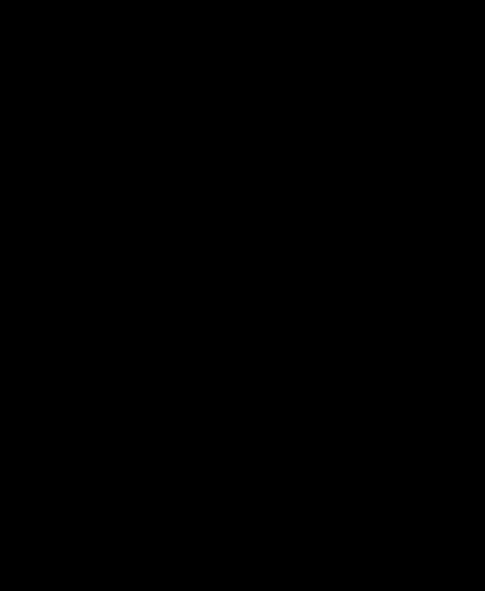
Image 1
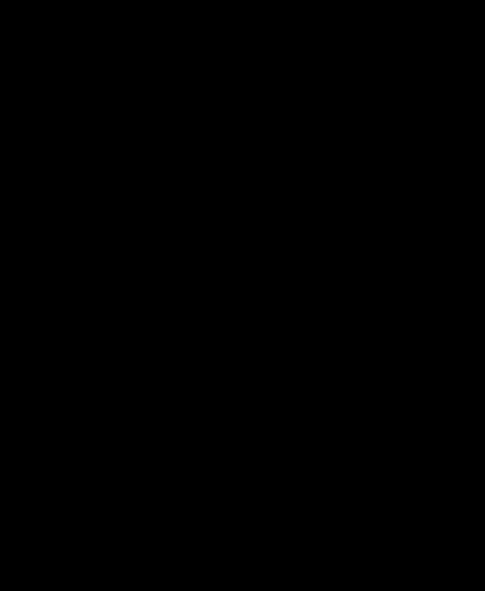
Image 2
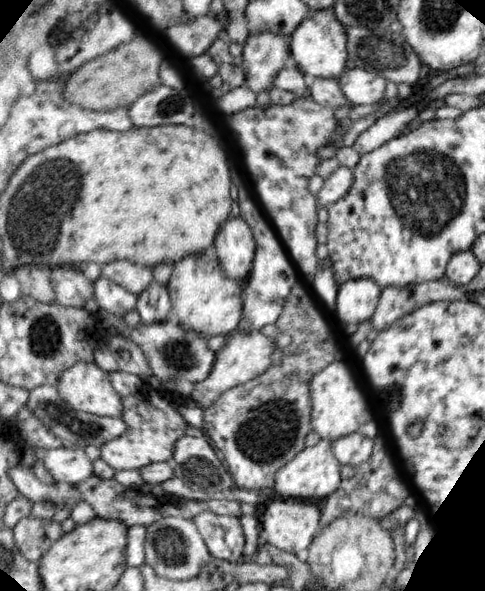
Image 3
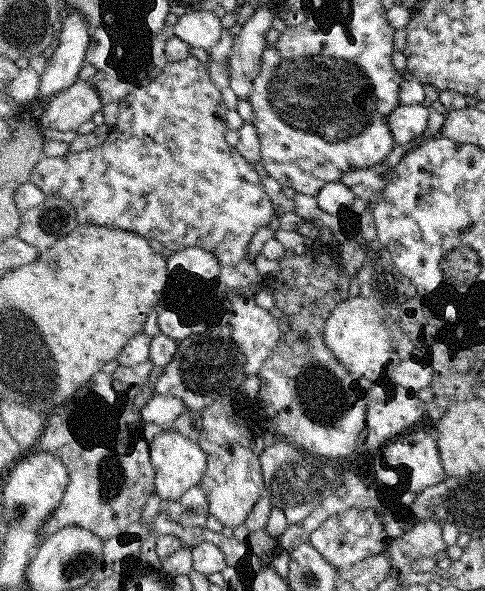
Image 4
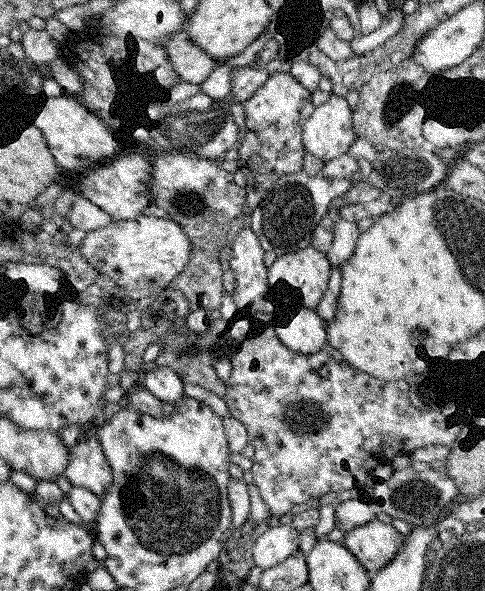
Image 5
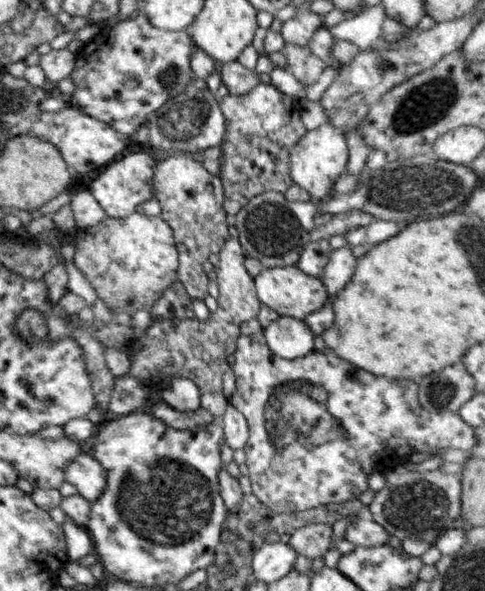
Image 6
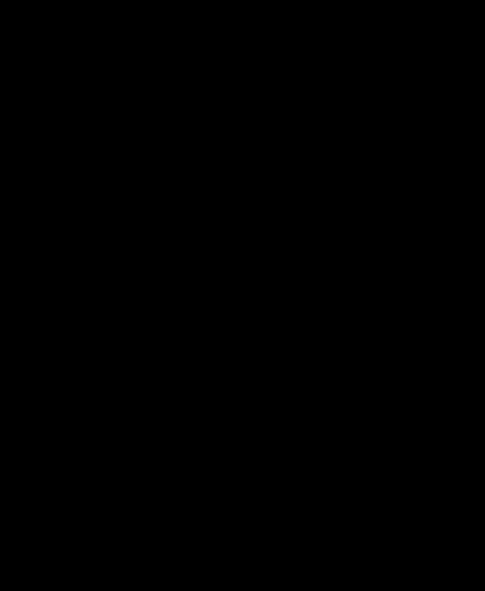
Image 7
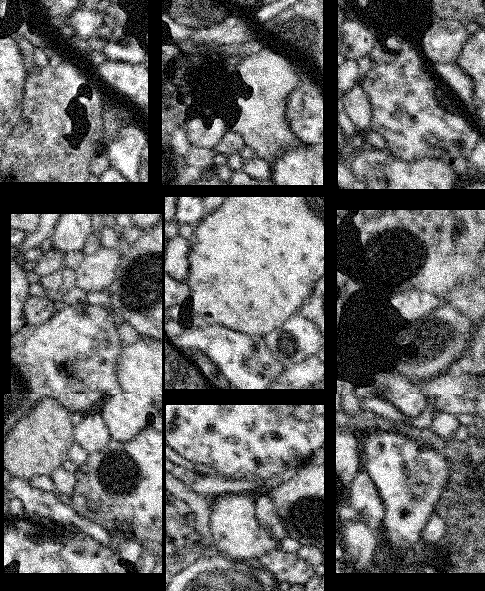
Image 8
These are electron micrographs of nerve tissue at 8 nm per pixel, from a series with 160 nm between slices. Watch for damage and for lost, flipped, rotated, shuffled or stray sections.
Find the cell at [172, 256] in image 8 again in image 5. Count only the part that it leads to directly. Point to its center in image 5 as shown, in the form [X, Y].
[345, 237]

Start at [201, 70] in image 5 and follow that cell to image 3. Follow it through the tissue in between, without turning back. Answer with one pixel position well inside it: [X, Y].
[177, 548]

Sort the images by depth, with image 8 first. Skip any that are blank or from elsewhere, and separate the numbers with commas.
8, 6, 5, 4, 3

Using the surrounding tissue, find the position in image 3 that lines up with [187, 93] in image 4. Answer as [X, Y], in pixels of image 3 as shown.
[304, 125]

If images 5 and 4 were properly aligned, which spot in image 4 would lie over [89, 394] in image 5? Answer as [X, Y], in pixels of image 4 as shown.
[401, 178]

